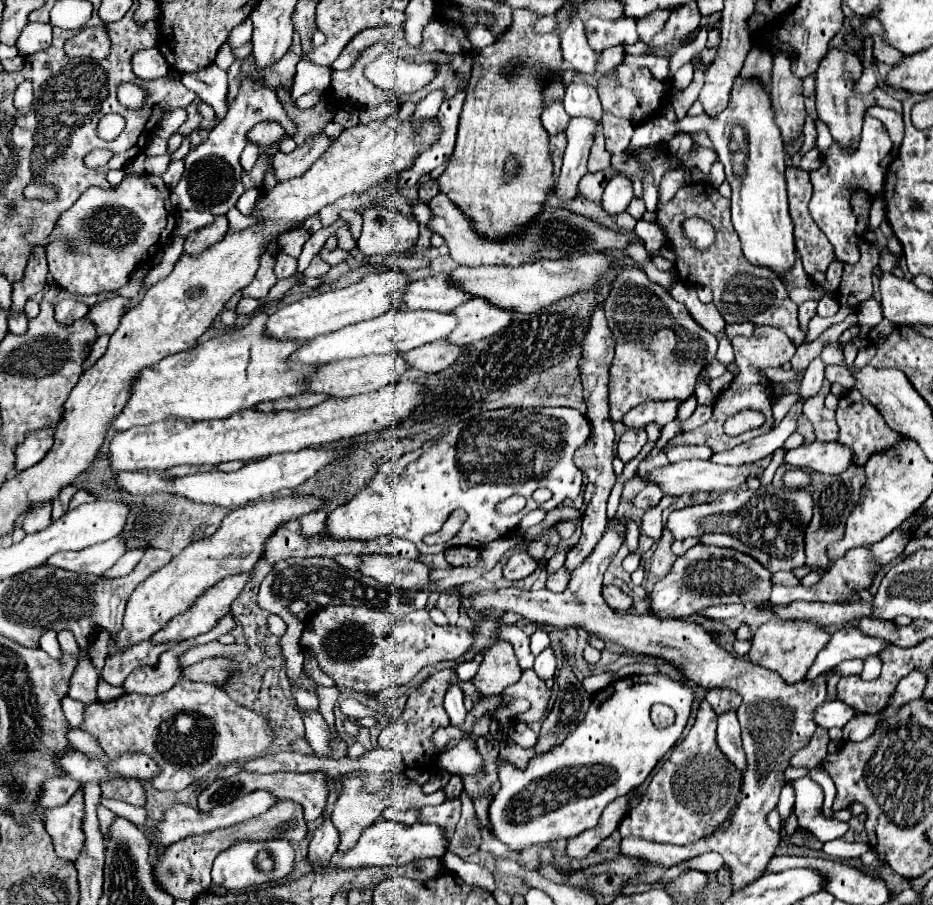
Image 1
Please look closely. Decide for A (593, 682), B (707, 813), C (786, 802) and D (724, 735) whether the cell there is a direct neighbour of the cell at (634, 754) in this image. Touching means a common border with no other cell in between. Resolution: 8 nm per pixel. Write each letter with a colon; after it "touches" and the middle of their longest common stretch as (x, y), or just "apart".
A: touches (603, 688)
B: touches (673, 746)
C: apart
D: apart

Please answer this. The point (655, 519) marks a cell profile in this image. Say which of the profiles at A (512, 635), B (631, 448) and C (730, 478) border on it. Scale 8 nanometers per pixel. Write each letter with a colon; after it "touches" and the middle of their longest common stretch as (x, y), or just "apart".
A: apart
B: apart
C: touches (671, 496)

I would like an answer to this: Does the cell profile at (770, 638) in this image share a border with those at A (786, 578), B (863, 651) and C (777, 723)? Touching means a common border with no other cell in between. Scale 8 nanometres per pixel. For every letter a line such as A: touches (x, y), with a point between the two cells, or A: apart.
A: apart
B: touches (817, 654)
C: touches (773, 671)

